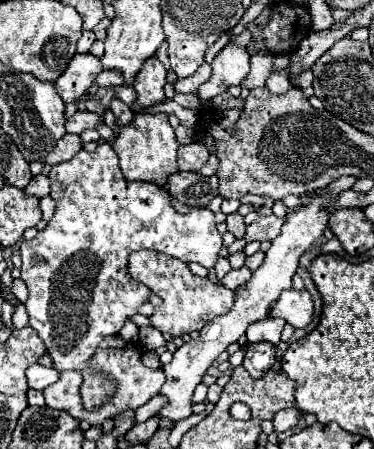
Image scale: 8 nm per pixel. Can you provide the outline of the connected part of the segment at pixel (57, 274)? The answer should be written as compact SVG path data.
M109 142L99 144L95 152L77 152L69 162L55 164L49 172L51 198L57 202L53 218L43 230L37 232L33 240L23 240L21 244L21 280L27 284L29 298L25 302L29 314L29 326L45 342L47 354L53 360L57 372L77 370L83 372L83 408L97 410L115 396L117 382L109 380L101 372L91 370L91 356L97 344L109 336L117 334L123 324L137 314L139 306L149 302L149 288L141 286L127 272L127 256L135 250L157 250L163 254L173 254L183 262L197 262L205 268L213 268L219 250L223 246L221 234L215 228L215 216L207 208L193 208L189 214L177 214L171 208L171 196L165 188L149 182L127 182L119 168L119 158Z

